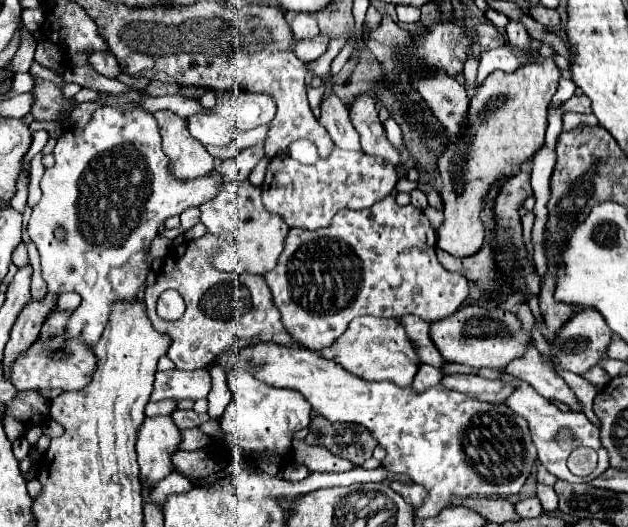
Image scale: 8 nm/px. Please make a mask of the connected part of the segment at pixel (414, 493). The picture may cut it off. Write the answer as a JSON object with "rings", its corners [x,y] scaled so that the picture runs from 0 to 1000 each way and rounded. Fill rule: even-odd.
{"rings":[[[619,913],[623,928],[632,932],[648,954],[658,962],[670,962],[670,947],[677,947],[677,928],[664,917],[639,917],[639,913]]]}

